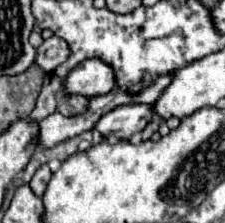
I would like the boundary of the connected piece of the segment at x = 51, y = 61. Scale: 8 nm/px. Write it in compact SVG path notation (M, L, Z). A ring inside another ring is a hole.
M53 36L49 40L45 40L39 48L37 48L37 58L35 62L45 70L45 72L53 72L59 64L63 64L69 56L69 48L67 42L59 36Z

